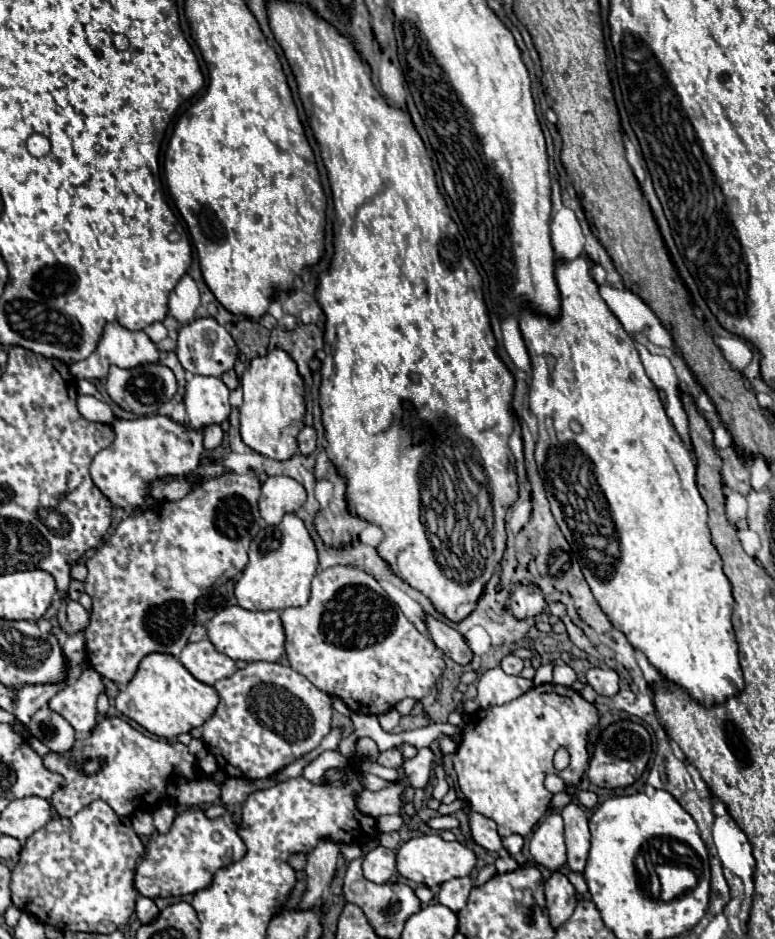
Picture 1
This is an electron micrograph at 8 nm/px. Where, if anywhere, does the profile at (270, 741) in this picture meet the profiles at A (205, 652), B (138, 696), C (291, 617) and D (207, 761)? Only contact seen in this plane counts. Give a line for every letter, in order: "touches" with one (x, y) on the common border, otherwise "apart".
A: touches (226, 677)
B: touches (215, 706)
C: touches (309, 680)
D: touches (212, 756)

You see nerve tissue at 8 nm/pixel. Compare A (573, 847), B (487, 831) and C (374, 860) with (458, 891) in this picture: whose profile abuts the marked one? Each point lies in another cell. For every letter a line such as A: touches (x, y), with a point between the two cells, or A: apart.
A: apart
B: apart
C: apart

